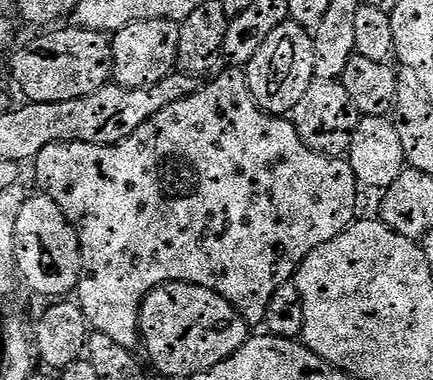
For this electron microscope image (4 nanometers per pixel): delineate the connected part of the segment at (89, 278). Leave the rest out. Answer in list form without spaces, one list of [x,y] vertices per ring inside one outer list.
[[[227,68],[224,71],[220,78],[212,77],[210,79],[212,82],[208,86],[203,86],[200,90],[195,90],[192,94],[161,107],[160,110],[158,107],[128,138],[113,146],[98,146],[92,142],[58,142],[49,144],[49,148],[45,148],[39,154],[38,161],[47,162],[47,179],[41,186],[42,193],[59,203],[63,215],[79,233],[79,251],[83,254],[83,267],[79,269],[77,301],[85,312],[87,325],[94,333],[109,336],[109,340],[117,340],[117,344],[122,346],[135,348],[140,345],[139,309],[142,308],[149,291],[168,282],[196,284],[223,282],[221,293],[224,300],[240,311],[248,324],[262,323],[267,317],[267,305],[273,292],[277,292],[281,284],[294,279],[295,271],[299,269],[305,256],[309,256],[309,252],[313,252],[318,246],[340,234],[353,221],[353,215],[347,210],[355,206],[357,179],[350,161],[342,157],[331,158],[328,154],[313,152],[295,131],[294,121],[269,114],[255,103],[251,89],[247,87],[246,73],[242,69]]]

